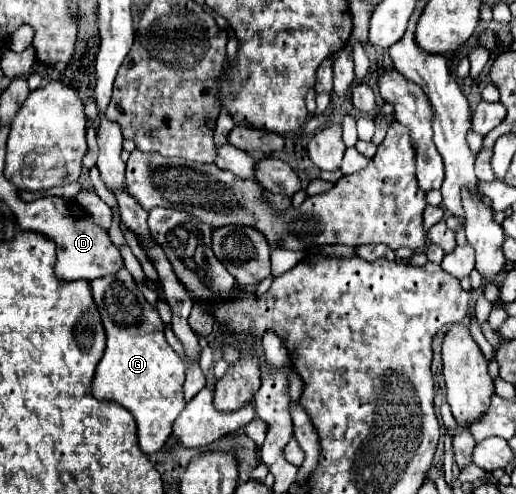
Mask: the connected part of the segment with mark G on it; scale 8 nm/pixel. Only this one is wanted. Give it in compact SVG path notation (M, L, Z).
M127 269L91 281L91 291L99 307L99 315L107 333L107 349L99 361L91 393L101 401L115 401L133 411L137 421L137 437L143 453L155 453L165 447L171 427L185 407L183 359L169 347L163 335L163 321L157 309L137 289Z

